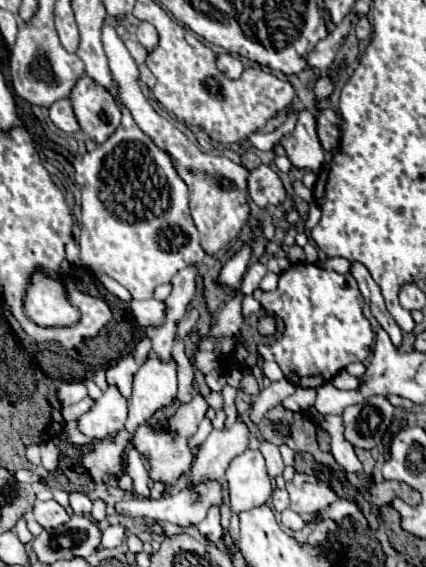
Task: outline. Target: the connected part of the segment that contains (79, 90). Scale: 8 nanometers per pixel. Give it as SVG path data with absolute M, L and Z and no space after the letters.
M83 76L71 92L73 110L81 124L81 130L97 144L105 142L119 126L121 112L113 96L97 86L89 76Z

